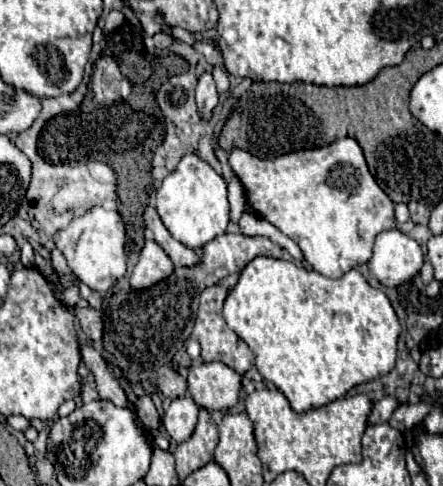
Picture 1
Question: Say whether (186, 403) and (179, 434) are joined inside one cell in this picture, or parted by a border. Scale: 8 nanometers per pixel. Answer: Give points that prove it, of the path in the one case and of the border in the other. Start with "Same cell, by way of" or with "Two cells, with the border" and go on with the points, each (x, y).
Same cell, by way of (187, 426)

